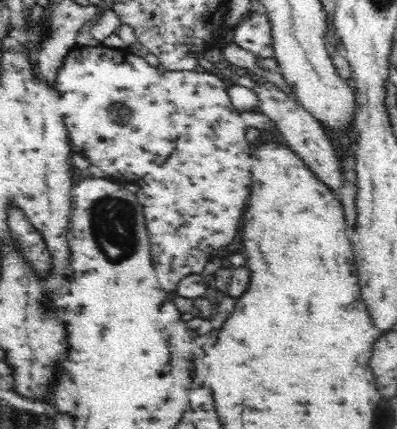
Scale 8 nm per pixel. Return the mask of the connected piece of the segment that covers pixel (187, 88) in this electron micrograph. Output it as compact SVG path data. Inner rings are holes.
M101 42L95 46L75 44L74 48L64 57L63 66L56 73L58 94L61 95L62 111L64 112L63 123L67 128L68 137L70 137L73 145L74 153L85 155L95 167L99 167L101 171L105 171L105 175L111 175L111 179L120 182L136 182L139 189L136 191L137 203L143 206L145 216L146 230L149 236L149 252L154 270L159 277L159 283L168 292L175 293L177 284L185 276L200 274L205 267L206 261L213 256L213 251L217 251L219 247L225 247L229 243L233 243L237 239L237 231L239 231L239 217L243 217L243 201L247 201L247 187L239 187L243 185L243 179L247 179L247 161L251 161L251 141L245 138L245 122L239 116L239 111L229 99L227 86L223 84L220 78L211 74L209 71L199 73L195 70L162 70L161 68L151 67L144 58L136 56L135 53L129 51L128 47L117 48L112 47L108 42ZM174 248L177 249L177 261L159 261L167 256L174 256Z

